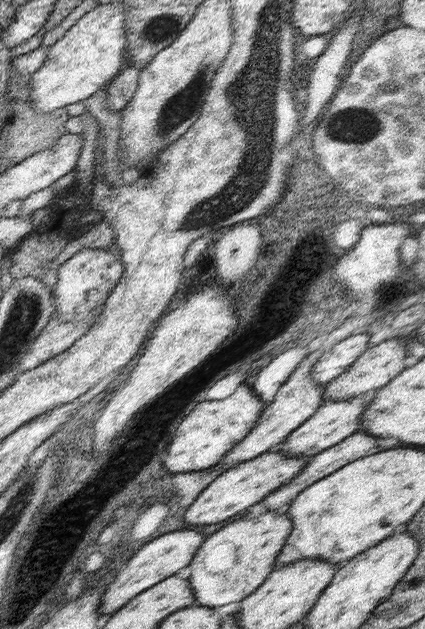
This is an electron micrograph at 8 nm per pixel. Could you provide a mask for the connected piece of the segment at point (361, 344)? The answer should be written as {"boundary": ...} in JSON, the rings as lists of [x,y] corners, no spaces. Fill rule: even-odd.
{"boundary":[[[370,331],[351,335],[336,344],[329,352],[313,365],[311,376],[320,384],[327,385],[337,376],[347,372],[347,369],[365,352],[369,342]]]}

